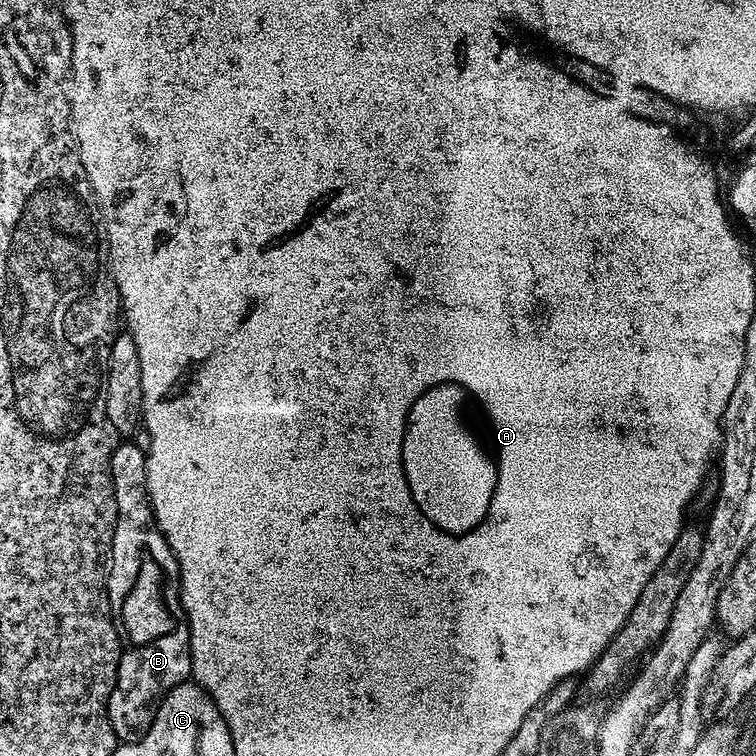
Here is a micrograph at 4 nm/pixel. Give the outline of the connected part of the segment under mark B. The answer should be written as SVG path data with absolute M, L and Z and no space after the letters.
M132 442L122 443L126 444L115 445L114 454L110 458L110 474L116 503L116 526L112 534L110 566L118 566L118 560L122 560L122 532L128 532L128 536L140 536L142 544L150 548L152 556L156 556L152 560L152 566L162 566L162 590L172 590L174 604L166 605L170 606L170 624L166 625L166 634L156 634L154 638L142 642L134 642L134 638L127 640L130 646L125 647L120 654L123 661L120 684L160 684L160 688L168 691L168 684L173 687L176 683L183 683L192 674L188 622L184 618L184 607L180 605L180 571L166 538L156 528L156 519L152 517L152 507L146 490L145 449L141 445L139 448L136 444L128 444Z

